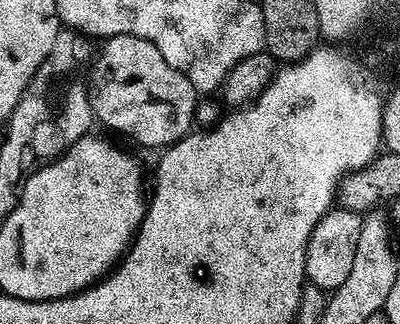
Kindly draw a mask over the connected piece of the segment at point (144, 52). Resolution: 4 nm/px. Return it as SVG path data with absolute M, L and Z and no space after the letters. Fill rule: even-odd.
M118 35L107 38L103 45L104 50L95 54L94 64L86 77L88 102L92 104L95 120L99 124L101 121L106 128L116 133L133 137L140 145L167 147L185 136L193 128L198 104L198 94L190 79L186 79L182 71L170 67L170 63L162 59L162 51L158 51L158 47L146 39L138 39L134 35Z

